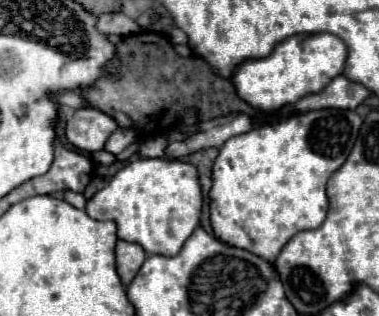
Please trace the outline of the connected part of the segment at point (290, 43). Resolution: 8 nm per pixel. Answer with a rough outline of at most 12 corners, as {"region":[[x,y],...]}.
{"region":[[294,35],[238,65],[232,83],[276,111],[324,91],[344,71],[346,43]]}

